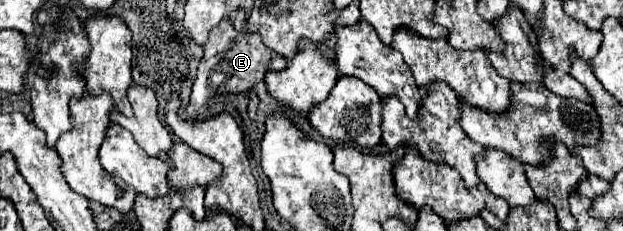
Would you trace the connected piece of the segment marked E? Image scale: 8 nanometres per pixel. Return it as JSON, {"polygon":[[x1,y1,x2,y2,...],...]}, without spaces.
{"polygon":[[226,18,210,32,210,38,204,46,204,58,200,60,200,66,198,66,198,76,192,86,192,96,190,96,190,104,186,108,186,114,188,116,196,114,198,108,208,104,208,100,212,96,246,94,260,80,264,80,266,72,270,72,270,70,280,72,286,66,288,66,288,62,280,54,274,54,274,50,268,50,262,44,262,40,258,38,258,34,246,34,246,36,240,34,234,30,232,22]]}

